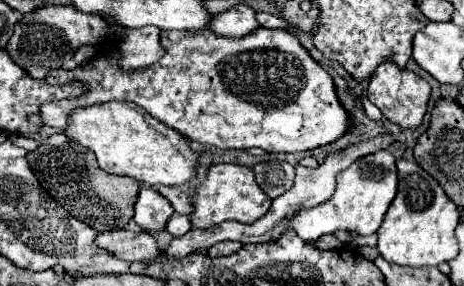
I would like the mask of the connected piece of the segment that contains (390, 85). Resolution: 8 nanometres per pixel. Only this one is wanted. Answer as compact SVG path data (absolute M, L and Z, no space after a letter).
M381 63L375 73L369 79L369 87L367 87L367 97L373 105L377 105L383 113L385 119L389 119L391 123L403 127L403 129L415 129L421 125L423 115L427 111L427 101L431 95L431 87L425 79L421 79L419 75L407 71L407 69L399 69L397 65Z

